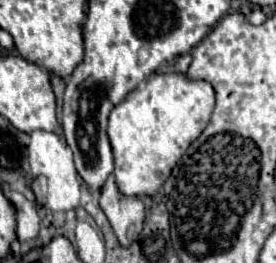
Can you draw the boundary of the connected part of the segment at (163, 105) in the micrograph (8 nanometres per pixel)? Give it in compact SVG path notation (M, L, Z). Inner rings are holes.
M158 73L148 77L142 87L130 91L122 103L118 103L110 113L108 137L114 151L114 177L116 185L126 195L154 195L162 183L170 177L172 167L184 155L194 139L204 131L214 111L214 89L208 81L194 81L182 73Z

